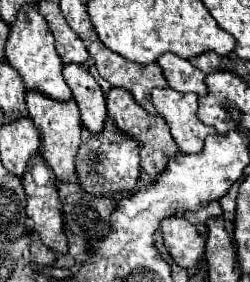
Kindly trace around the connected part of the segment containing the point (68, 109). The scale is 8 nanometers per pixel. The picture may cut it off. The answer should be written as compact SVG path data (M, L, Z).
M35 91L25 93L25 103L29 109L29 117L33 119L35 127L41 133L41 149L39 153L45 157L49 167L55 171L57 179L67 181L69 175L75 175L75 153L79 147L79 135L81 135L81 117L79 107L73 99L69 101L55 101L45 95L39 95Z

